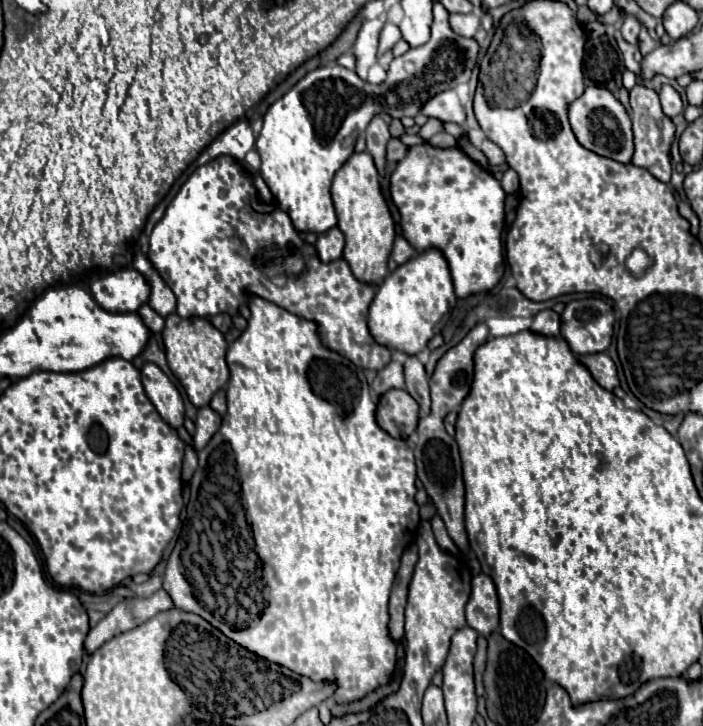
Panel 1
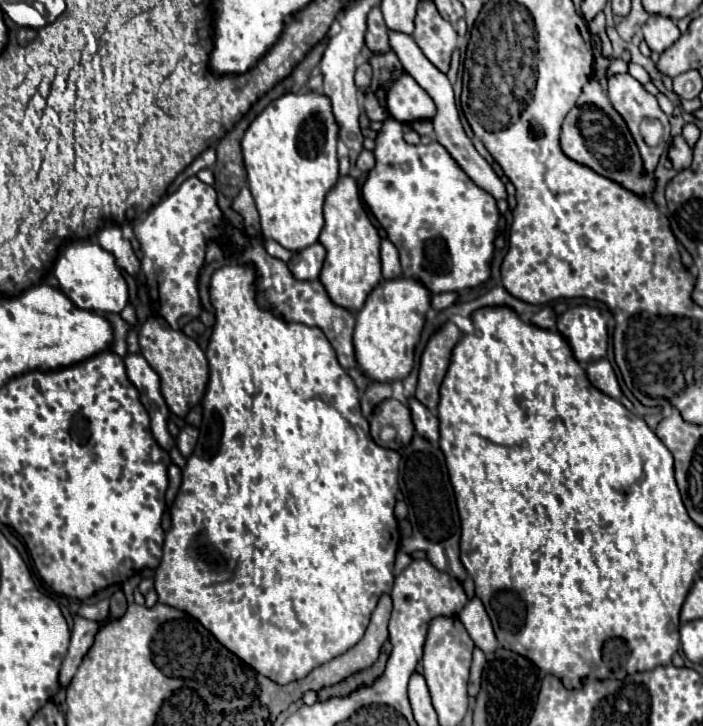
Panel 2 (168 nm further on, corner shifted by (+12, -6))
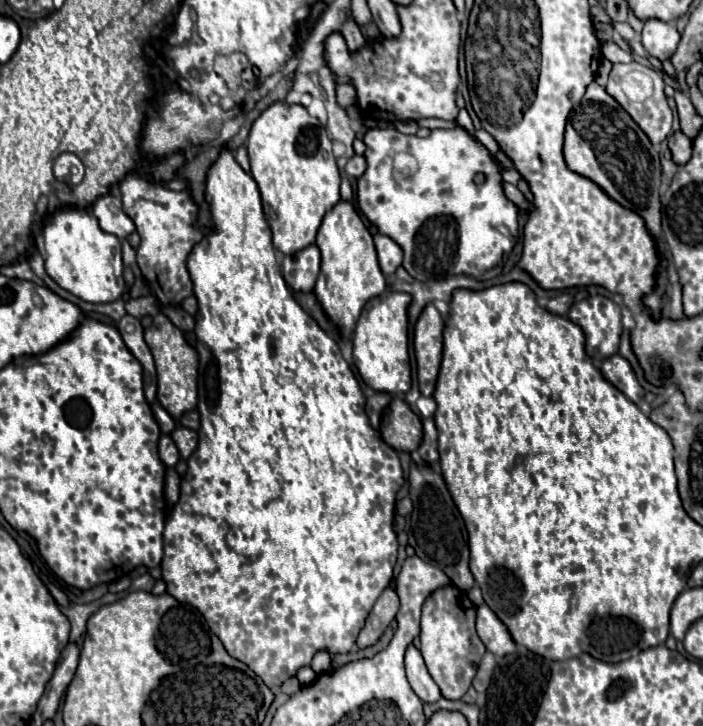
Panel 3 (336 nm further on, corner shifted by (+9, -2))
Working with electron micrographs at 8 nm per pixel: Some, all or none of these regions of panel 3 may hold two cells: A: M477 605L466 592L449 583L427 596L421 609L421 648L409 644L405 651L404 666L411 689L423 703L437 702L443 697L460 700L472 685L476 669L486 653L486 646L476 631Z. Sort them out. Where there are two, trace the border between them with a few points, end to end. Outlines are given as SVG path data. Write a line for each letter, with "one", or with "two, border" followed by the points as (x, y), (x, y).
A: two, border (420, 650), (428, 673), (442, 694)

